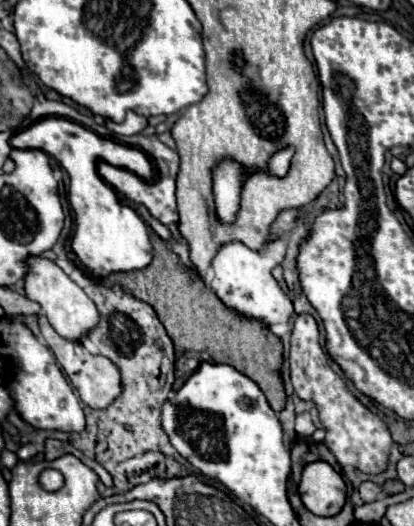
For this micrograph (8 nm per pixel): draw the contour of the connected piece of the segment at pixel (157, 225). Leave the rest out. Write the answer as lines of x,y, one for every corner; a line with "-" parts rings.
140,205
140,207
138,207
138,213
140,213
140,217
142,217
142,219
144,219
144,221
146,221
146,223
164,239
164,241
170,241
170,239
172,239
172,233
168,231
168,227
164,227
160,221
156,221
156,219
146,211
146,207

